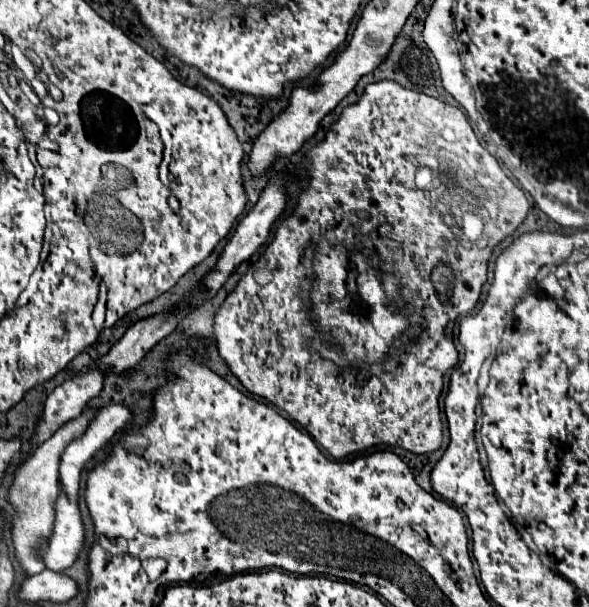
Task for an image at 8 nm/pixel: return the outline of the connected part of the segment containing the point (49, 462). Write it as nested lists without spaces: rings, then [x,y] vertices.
[[[87,407],[77,419],[71,419],[69,423],[61,425],[55,435],[51,439],[47,439],[43,445],[39,445],[33,453],[33,457],[17,471],[15,477],[15,485],[9,491],[9,501],[15,505],[17,509],[17,517],[13,521],[13,543],[15,543],[15,551],[17,551],[17,561],[19,567],[29,573],[41,573],[45,569],[43,563],[43,547],[47,543],[47,539],[53,535],[53,525],[55,525],[55,501],[61,495],[61,479],[59,479],[59,463],[61,463],[61,455],[65,451],[65,447],[75,441],[77,437],[81,437],[89,423],[97,417],[99,409],[91,409]]]

